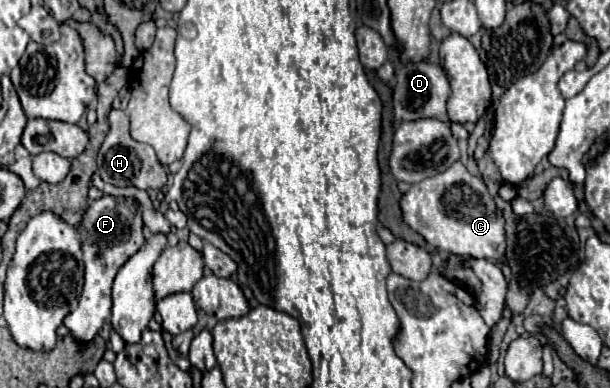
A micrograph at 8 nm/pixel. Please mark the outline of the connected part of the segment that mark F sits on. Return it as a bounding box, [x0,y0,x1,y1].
[64,196,146,342]

